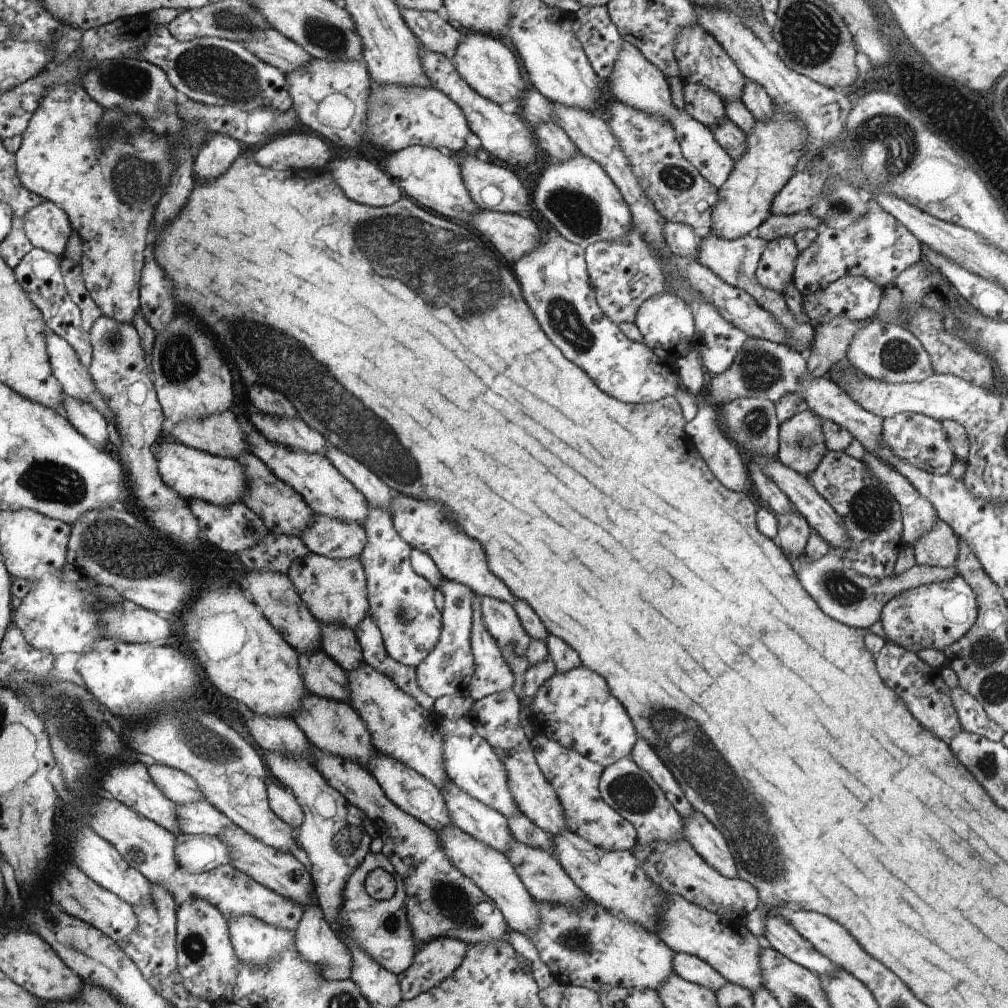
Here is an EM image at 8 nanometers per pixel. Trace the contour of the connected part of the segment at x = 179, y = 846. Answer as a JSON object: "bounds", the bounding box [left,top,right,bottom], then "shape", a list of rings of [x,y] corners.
{"bounds":[176,834,231,874],"shape":[[[179,834],[176,837],[176,856],[178,860],[196,860],[196,874],[214,868],[231,865],[230,846],[221,839],[210,835]]]}

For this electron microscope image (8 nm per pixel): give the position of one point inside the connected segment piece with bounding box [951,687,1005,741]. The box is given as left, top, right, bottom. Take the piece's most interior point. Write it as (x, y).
(973, 718)

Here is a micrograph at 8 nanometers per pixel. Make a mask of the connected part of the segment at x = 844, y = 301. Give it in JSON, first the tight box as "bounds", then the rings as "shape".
{"bounds":[802,275,883,325],"shape":[[[847,275],[838,278],[824,290],[818,290],[816,294],[808,294],[806,298],[803,298],[802,306],[813,325],[830,322],[830,318],[834,318],[834,316],[846,316],[848,320],[867,322],[876,314],[883,292],[882,287],[864,276]]]}

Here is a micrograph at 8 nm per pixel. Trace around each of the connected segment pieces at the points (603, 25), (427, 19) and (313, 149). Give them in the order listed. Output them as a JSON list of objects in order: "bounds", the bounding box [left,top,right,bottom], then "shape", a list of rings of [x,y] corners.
[{"bounds":[572,6,623,78],"shape":[[[582,6],[573,15],[572,25],[598,77],[609,78],[622,50],[623,39],[616,24],[608,18],[608,8]]]},{"bounds":[401,9,462,60],"shape":[[[401,9],[404,22],[419,39],[421,45],[432,52],[444,54],[452,60],[460,44],[462,30],[456,30],[433,11]]]},{"bounds":[253,132,331,170],"shape":[[[290,132],[290,134],[282,134],[274,140],[270,140],[268,144],[264,144],[256,154],[253,155],[254,160],[271,170],[286,170],[286,168],[294,169],[315,169],[326,168],[330,162],[331,152],[326,142],[320,136],[314,134],[302,134],[302,132]]]}]

